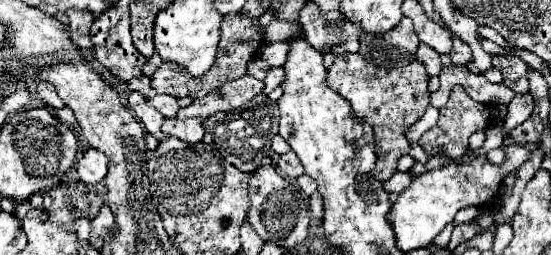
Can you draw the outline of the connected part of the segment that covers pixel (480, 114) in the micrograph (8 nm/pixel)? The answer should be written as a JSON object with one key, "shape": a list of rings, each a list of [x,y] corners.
{"shape":[[[455,87],[449,95],[449,101],[439,109],[439,121],[437,125],[427,131],[421,139],[419,139],[419,145],[423,147],[423,151],[427,155],[435,155],[435,153],[443,153],[451,159],[461,159],[463,153],[467,151],[469,147],[469,137],[477,131],[485,131],[491,123],[491,115],[493,115],[493,107],[489,105],[481,105],[477,101],[473,101],[465,89],[461,87]]]}

